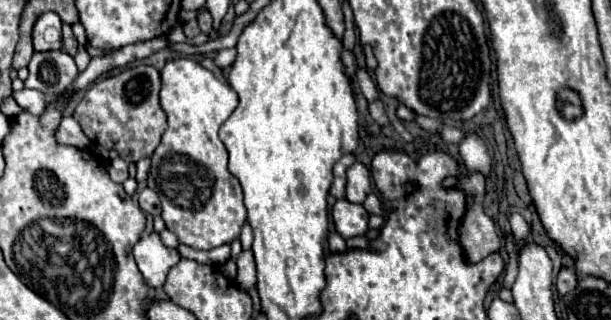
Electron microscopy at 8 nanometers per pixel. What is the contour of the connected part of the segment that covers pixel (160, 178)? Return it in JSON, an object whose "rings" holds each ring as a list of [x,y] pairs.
{"rings":[[[188,57],[168,61],[160,79],[160,107],[168,117],[168,129],[152,155],[148,187],[158,193],[166,229],[176,233],[180,243],[206,251],[230,245],[246,223],[246,209],[242,187],[226,167],[228,151],[218,139],[218,129],[236,109],[238,95],[228,83],[218,81],[212,71]]]}

